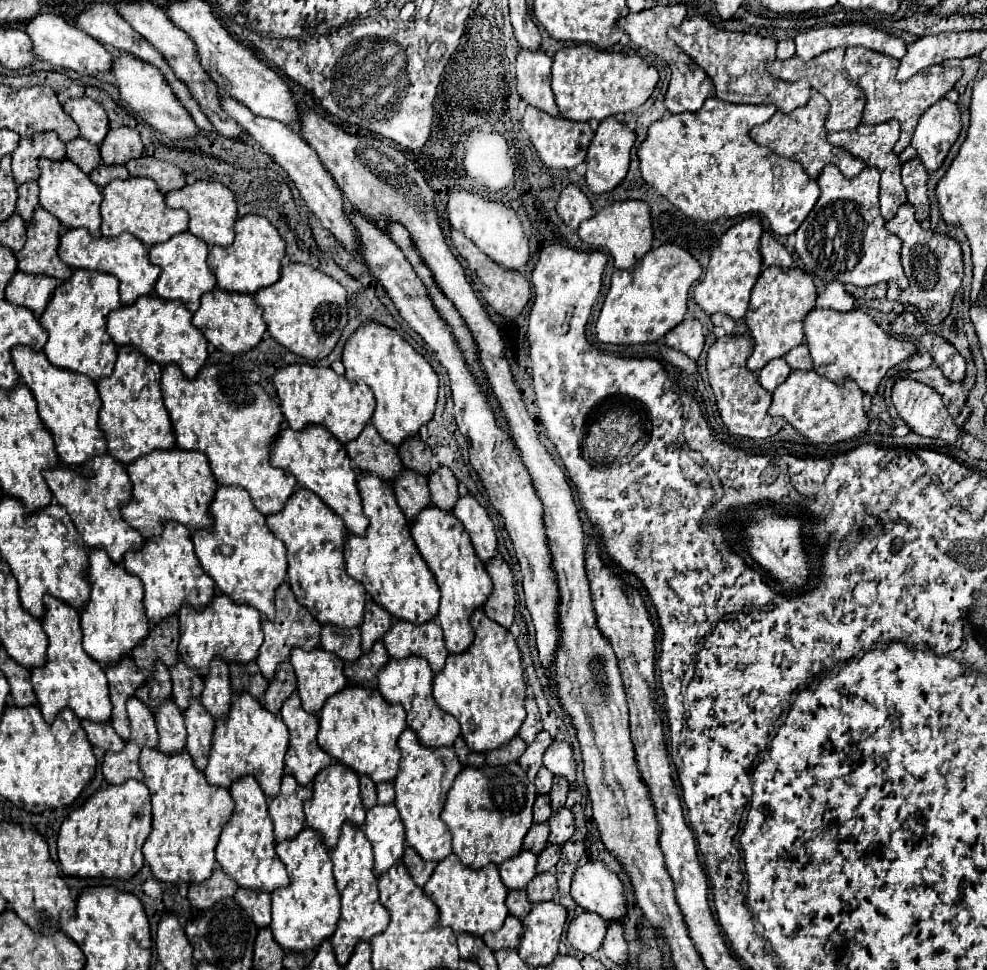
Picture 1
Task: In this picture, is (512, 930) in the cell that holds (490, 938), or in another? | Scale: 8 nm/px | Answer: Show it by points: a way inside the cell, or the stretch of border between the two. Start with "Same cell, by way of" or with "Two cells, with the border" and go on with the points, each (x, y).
Same cell, by way of (499, 935)

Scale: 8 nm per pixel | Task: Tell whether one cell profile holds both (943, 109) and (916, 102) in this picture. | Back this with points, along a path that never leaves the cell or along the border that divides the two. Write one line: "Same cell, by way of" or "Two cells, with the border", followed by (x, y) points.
Two cells, with the border (911, 145), (912, 136), (914, 135), (914, 130), (916, 129), (920, 116), (929, 108), (929, 105), (935, 104), (938, 100), (945, 98)

